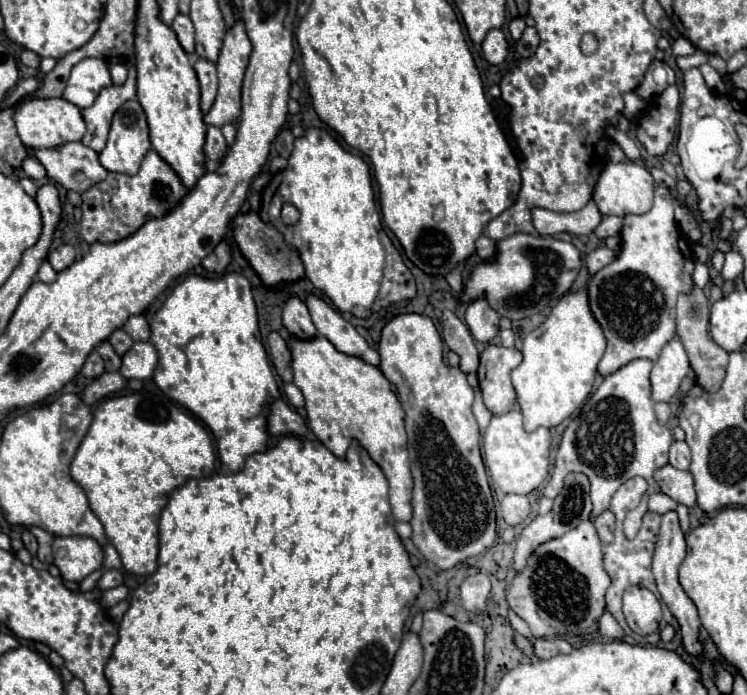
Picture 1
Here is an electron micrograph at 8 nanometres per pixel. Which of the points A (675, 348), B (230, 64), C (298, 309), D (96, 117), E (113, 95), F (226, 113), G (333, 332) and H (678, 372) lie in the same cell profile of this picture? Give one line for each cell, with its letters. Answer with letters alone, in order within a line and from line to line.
A H
B F
C
D E
G

